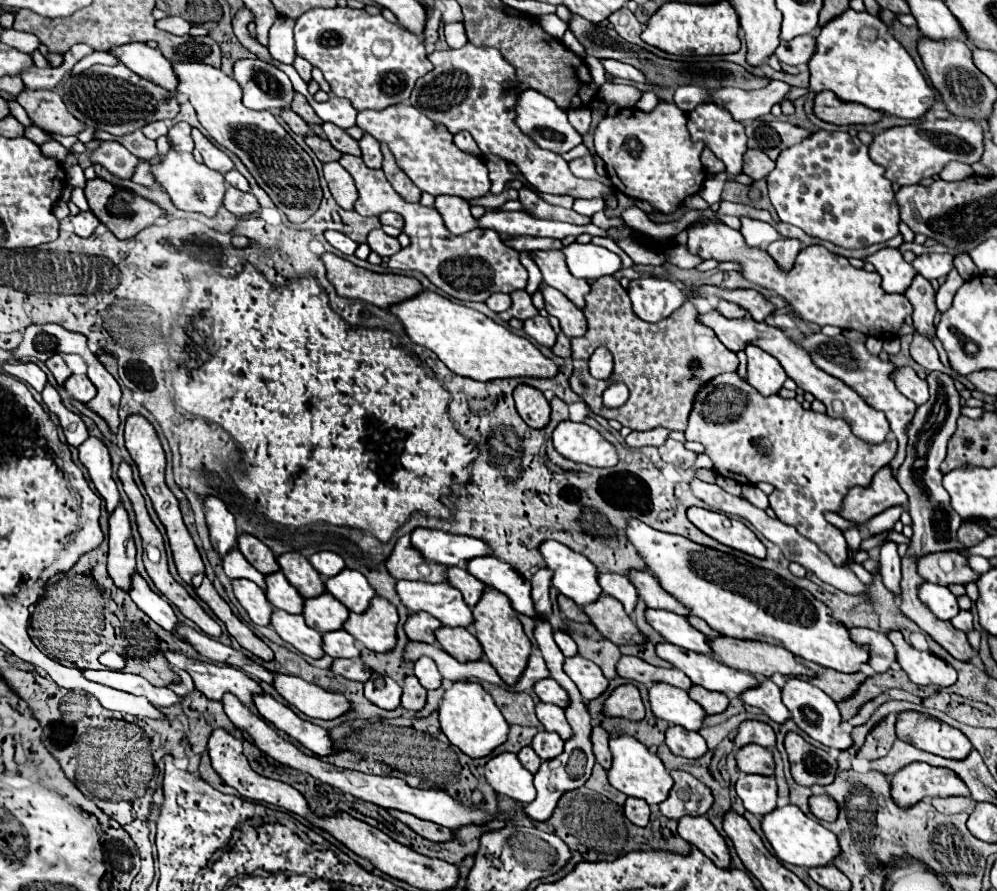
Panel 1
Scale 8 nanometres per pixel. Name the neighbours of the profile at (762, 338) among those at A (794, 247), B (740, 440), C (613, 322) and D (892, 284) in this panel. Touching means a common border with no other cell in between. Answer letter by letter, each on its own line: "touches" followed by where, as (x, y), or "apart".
A: apart
B: touches (853, 432)
C: touches (715, 334)
D: apart

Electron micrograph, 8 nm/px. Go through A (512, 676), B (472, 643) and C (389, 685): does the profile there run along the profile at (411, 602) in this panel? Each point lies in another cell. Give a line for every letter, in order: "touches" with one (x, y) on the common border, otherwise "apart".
A: touches (472, 615)
B: touches (453, 625)
C: apart

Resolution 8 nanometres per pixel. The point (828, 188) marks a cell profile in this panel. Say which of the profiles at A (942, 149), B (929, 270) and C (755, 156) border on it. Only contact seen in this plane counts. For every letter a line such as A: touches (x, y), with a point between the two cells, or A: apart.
A: touches (880, 165)
B: apart
C: touches (770, 170)

